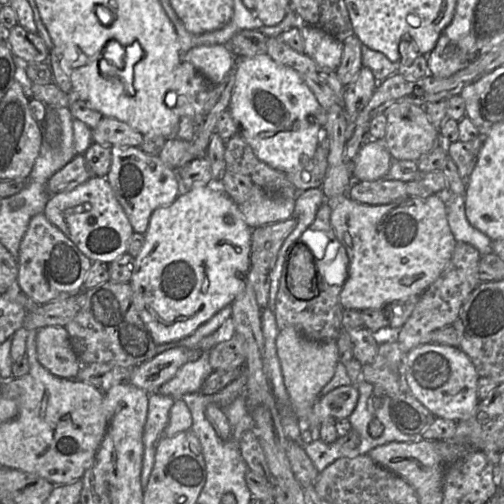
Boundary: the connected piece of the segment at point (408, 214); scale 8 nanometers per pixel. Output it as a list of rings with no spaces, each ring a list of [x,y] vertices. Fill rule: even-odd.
[[[348,194],[327,198],[326,201],[331,208],[331,225],[347,256],[346,279],[339,294],[344,309],[379,309],[393,301],[421,295],[452,258],[457,241],[449,227],[446,204],[437,194],[407,196],[384,205],[359,203]]]

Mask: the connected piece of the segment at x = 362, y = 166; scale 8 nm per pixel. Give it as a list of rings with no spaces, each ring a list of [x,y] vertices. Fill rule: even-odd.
[[[383,139],[368,140],[351,164],[351,175],[358,182],[384,178],[391,166],[391,155]]]

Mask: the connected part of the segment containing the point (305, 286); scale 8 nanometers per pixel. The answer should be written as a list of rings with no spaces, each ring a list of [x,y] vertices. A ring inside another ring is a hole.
[[[297,238],[289,247],[286,283],[298,299],[308,300],[318,293],[314,255],[309,246]]]

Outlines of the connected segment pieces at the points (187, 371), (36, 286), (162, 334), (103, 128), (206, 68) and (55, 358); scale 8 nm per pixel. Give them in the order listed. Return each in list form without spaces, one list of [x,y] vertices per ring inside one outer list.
[[[203,351],[197,360],[186,362],[157,392],[181,399],[185,394],[200,391],[205,379],[213,372],[209,363],[209,353],[210,351]]]
[[[39,213],[31,218],[20,243],[16,285],[34,302],[45,304],[81,293],[91,266],[92,261],[44,213]]]
[[[207,186],[189,189],[178,195],[171,204],[152,213],[144,234],[145,242],[134,259],[134,269],[128,283],[132,288],[135,307],[156,345],[191,335],[214,314],[233,303],[248,280],[251,231],[238,205],[226,192],[215,191]]]
[[[103,116],[92,129],[92,139],[102,145],[139,147],[143,134],[114,117]]]
[[[225,44],[202,45],[182,55],[211,83],[220,84],[233,68],[234,55]]]
[[[44,326],[38,329],[36,350],[39,363],[51,374],[67,379],[76,378],[81,361],[65,327]]]

